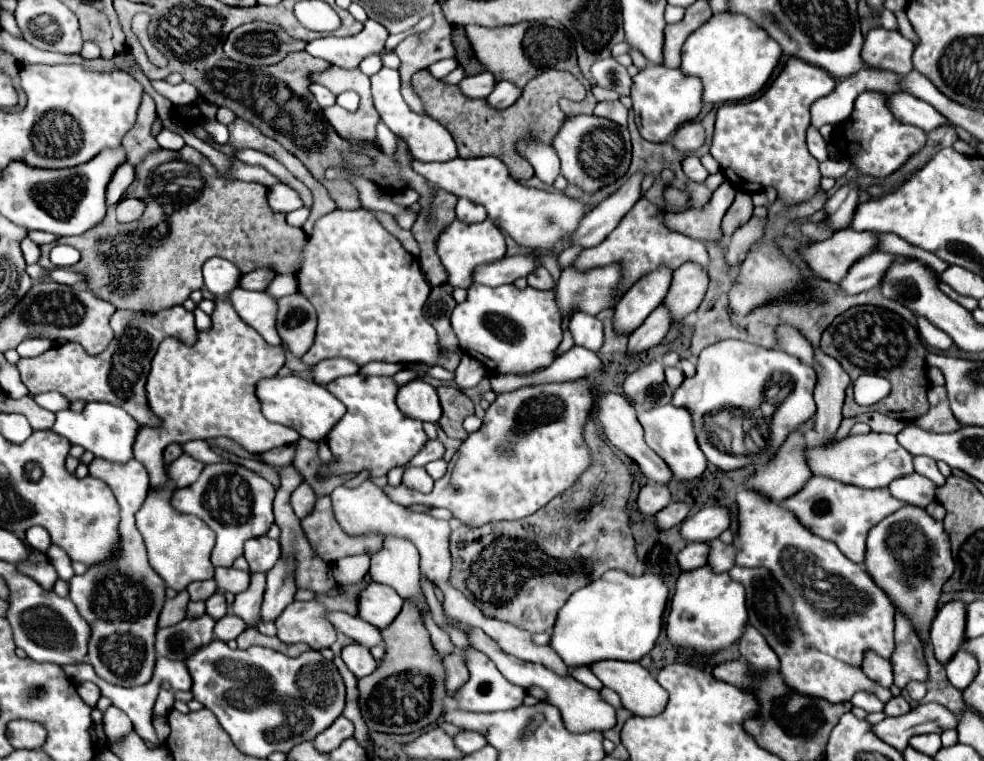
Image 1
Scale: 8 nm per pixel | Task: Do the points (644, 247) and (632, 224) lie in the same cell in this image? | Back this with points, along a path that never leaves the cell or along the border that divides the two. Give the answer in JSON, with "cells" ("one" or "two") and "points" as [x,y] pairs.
{"cells":"one","points":[[623,233]]}

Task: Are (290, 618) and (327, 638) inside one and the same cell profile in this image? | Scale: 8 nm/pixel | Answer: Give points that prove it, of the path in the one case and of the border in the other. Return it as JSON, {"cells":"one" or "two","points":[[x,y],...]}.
{"cells":"one","points":[[309,627]]}

